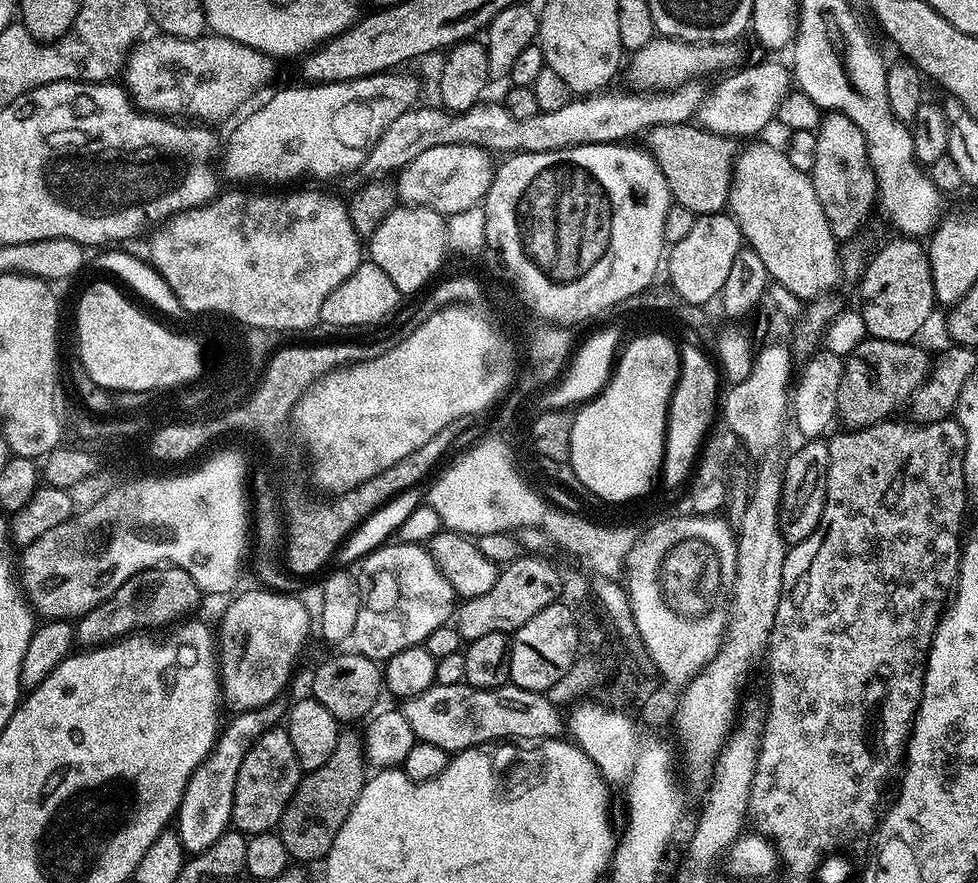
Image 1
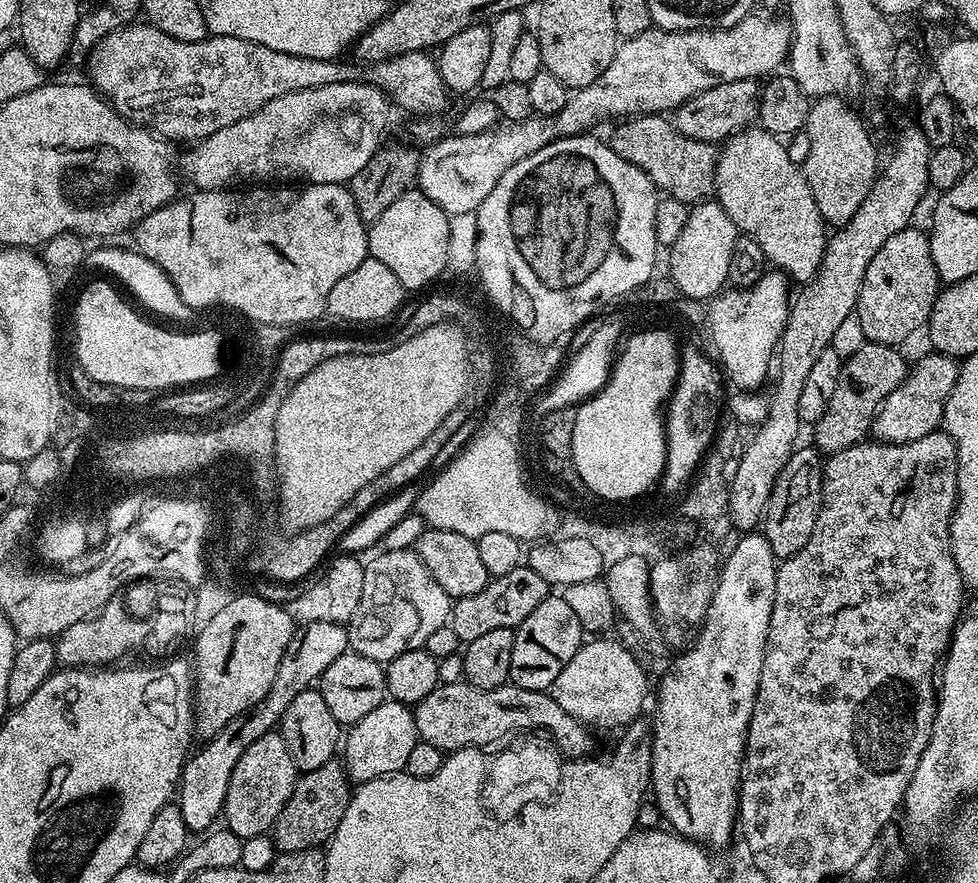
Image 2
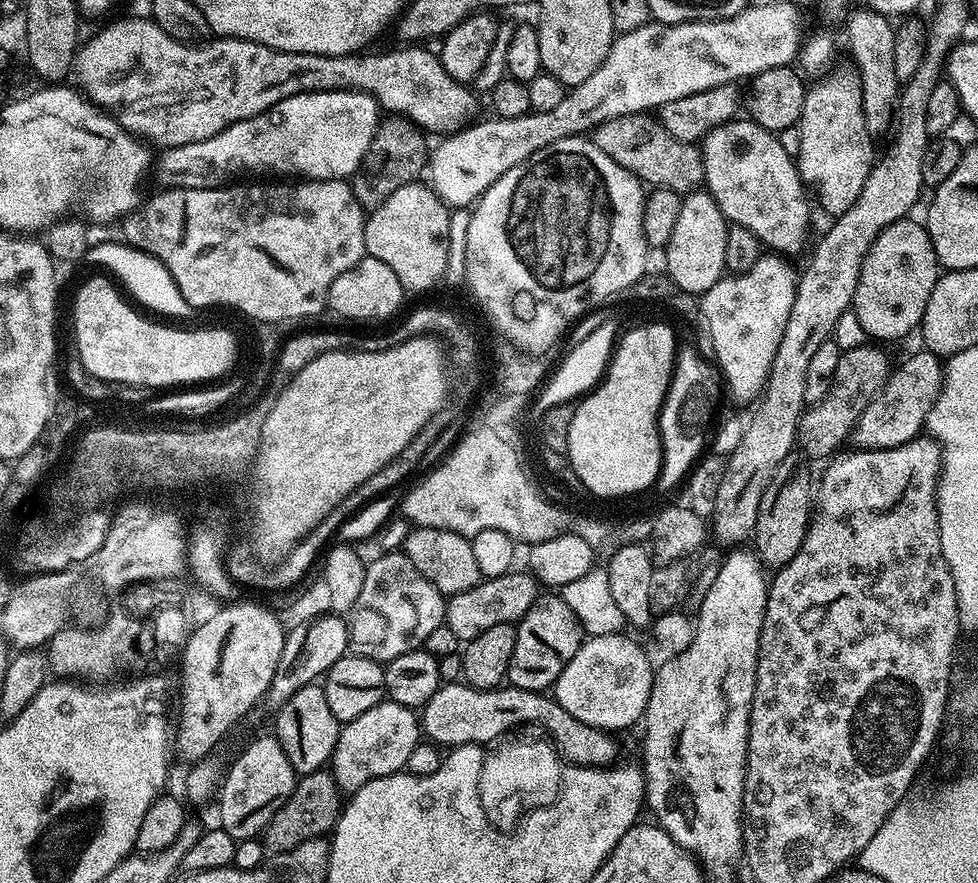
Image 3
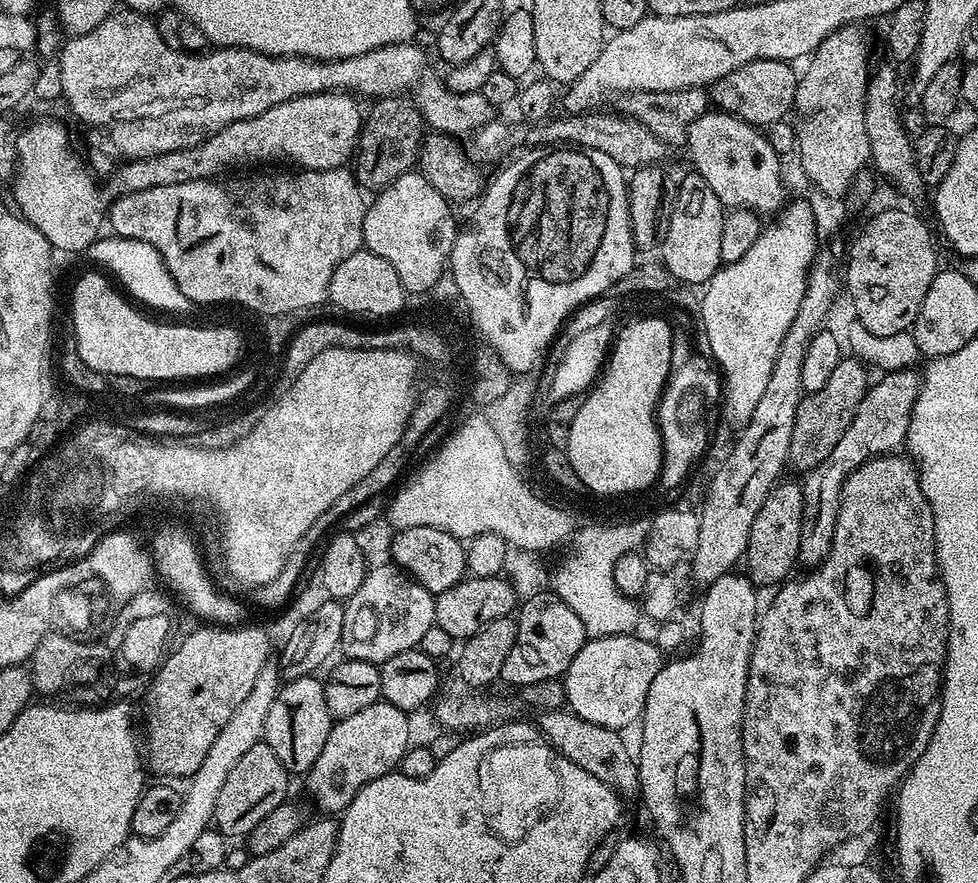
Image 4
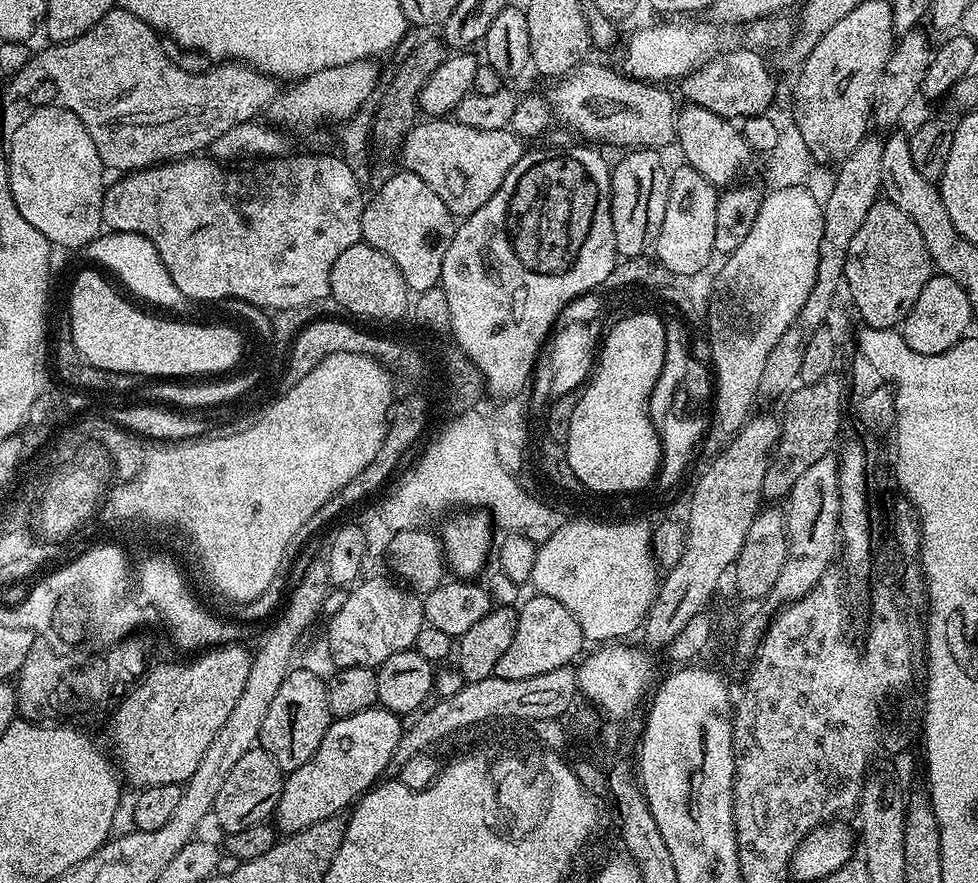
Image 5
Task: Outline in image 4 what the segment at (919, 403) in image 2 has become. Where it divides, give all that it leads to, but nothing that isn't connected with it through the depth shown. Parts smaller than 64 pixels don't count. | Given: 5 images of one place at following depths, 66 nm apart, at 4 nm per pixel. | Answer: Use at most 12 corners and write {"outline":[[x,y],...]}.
{"outline":[[921,373],[881,375],[802,480],[801,565],[832,545],[849,472],[905,443]]}

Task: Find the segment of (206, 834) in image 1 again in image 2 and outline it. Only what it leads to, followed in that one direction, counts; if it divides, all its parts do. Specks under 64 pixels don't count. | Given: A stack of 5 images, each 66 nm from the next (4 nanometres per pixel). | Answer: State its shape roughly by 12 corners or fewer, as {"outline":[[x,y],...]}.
{"outline":[[327,618],[293,631],[274,686],[185,760],[178,803],[189,833],[221,819],[230,774],[286,706],[349,651]]}

